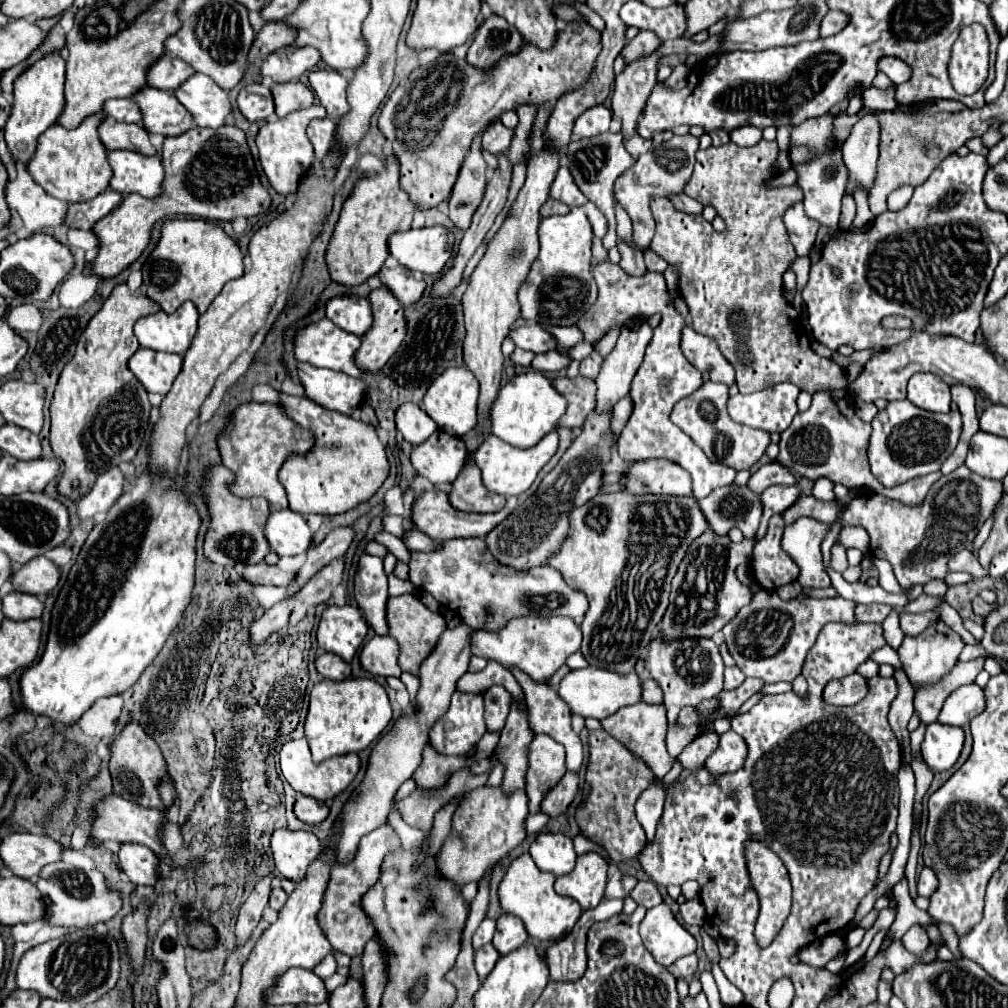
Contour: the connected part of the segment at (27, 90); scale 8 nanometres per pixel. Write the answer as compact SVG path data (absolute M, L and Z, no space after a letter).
M53 53L35 65L31 65L17 81L15 81L15 101L11 109L11 117L5 125L5 143L15 163L27 165L37 149L37 137L51 127L57 117L65 109L63 97L63 83L65 83L65 59L59 53Z

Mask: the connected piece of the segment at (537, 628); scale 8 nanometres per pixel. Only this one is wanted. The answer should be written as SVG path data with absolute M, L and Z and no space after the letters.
M517 617L499 631L477 631L471 635L471 651L477 657L493 659L505 669L517 667L535 683L547 683L565 665L567 657L579 651L581 629L567 617Z

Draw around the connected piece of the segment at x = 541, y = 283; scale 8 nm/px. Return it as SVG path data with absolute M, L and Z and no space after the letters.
M591 202L581 207L571 209L563 217L545 217L539 225L539 243L541 251L527 281L519 289L521 317L539 325L553 327L571 327L591 305L597 301L597 285L591 273L591 243L593 229L587 219L585 207L591 207Z

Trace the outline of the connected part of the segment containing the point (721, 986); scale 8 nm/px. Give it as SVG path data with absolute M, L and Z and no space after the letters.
M713 965L713 977L715 977L715 983L717 983L717 989L719 989L723 1003L727 1003L727 1005L743 1003L743 993L733 983L729 983L729 979L723 975L719 965Z

